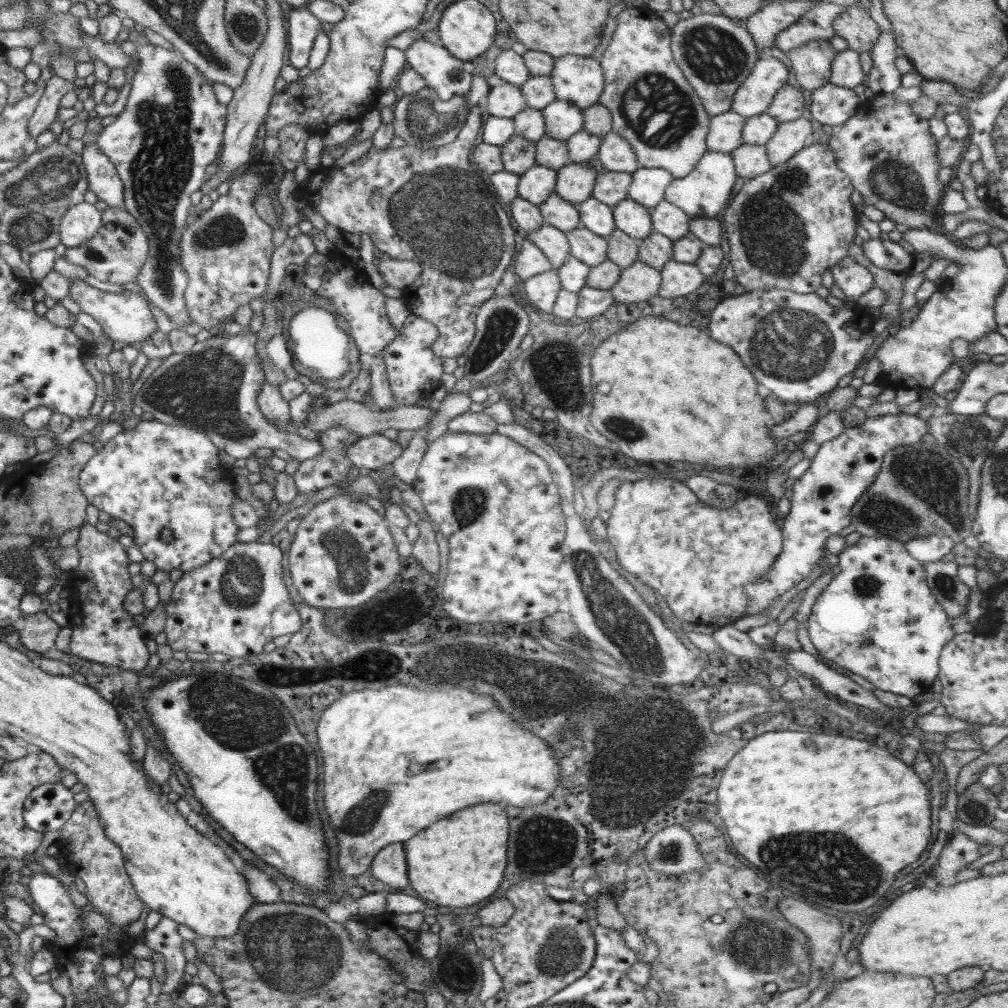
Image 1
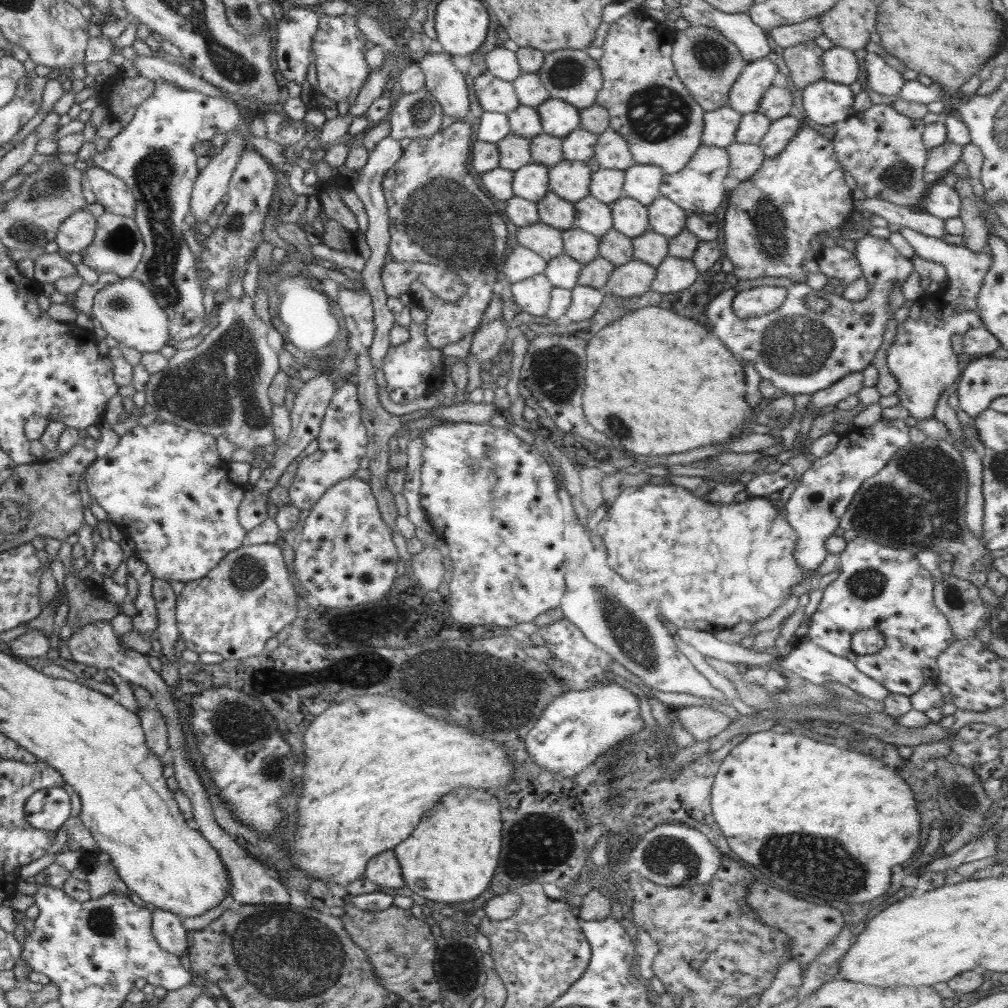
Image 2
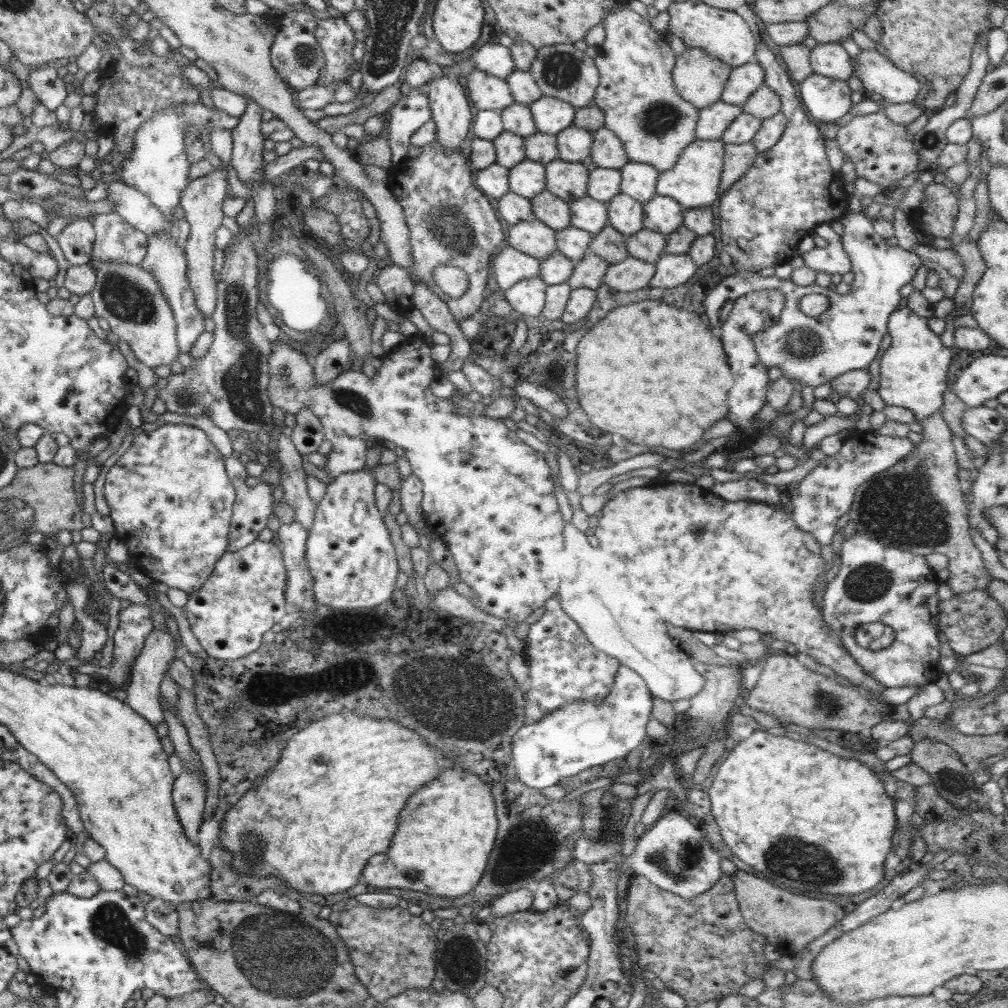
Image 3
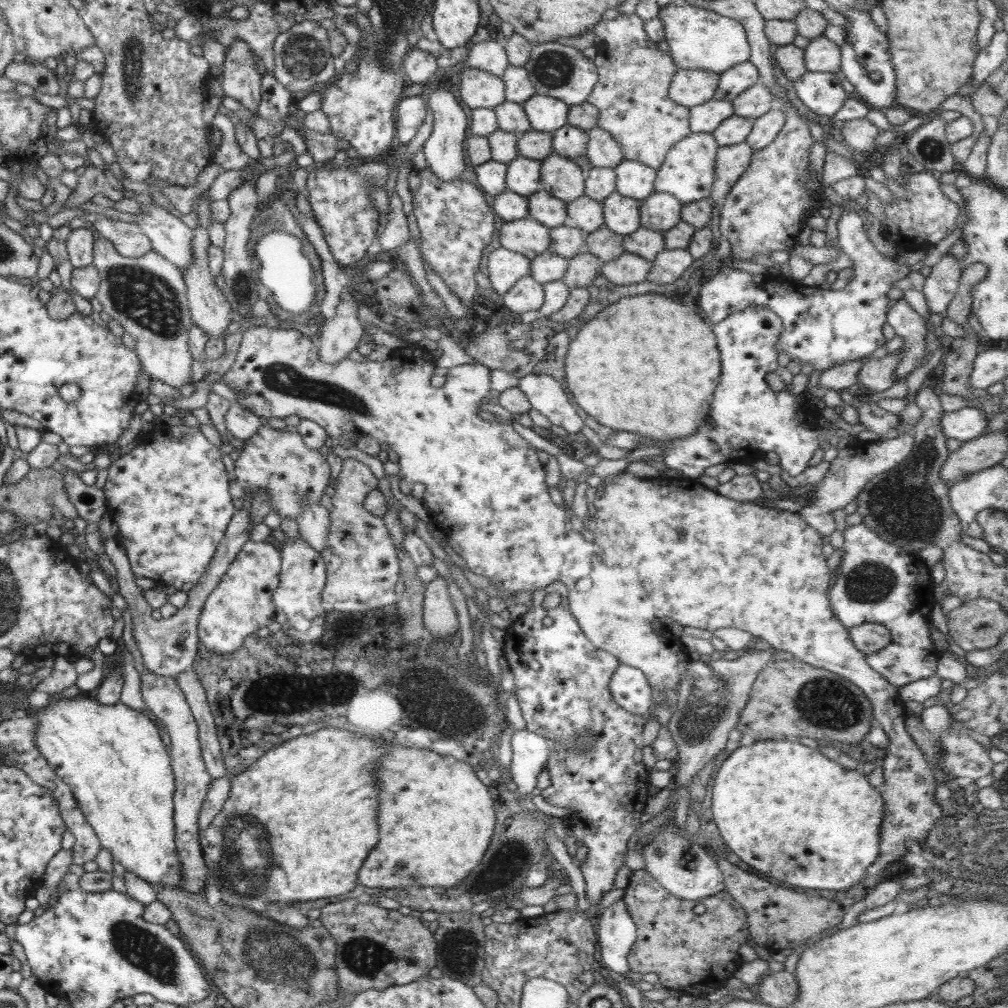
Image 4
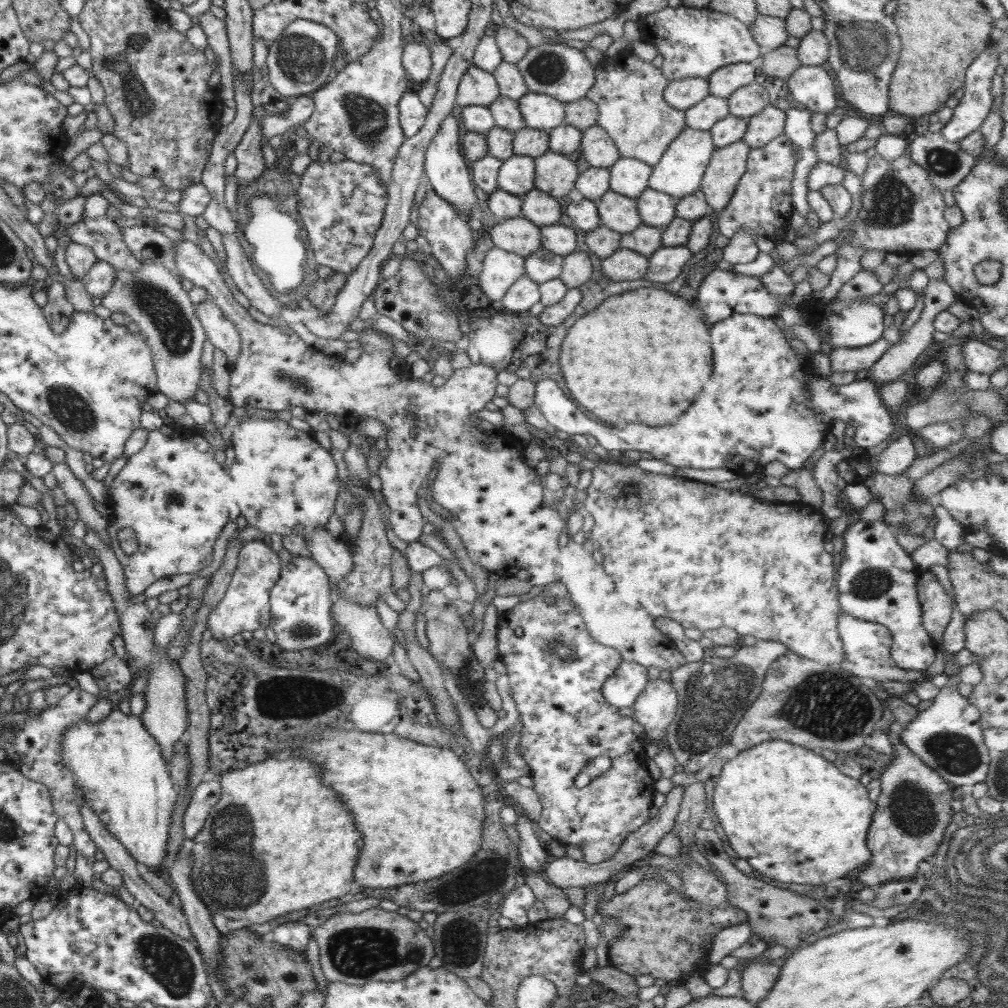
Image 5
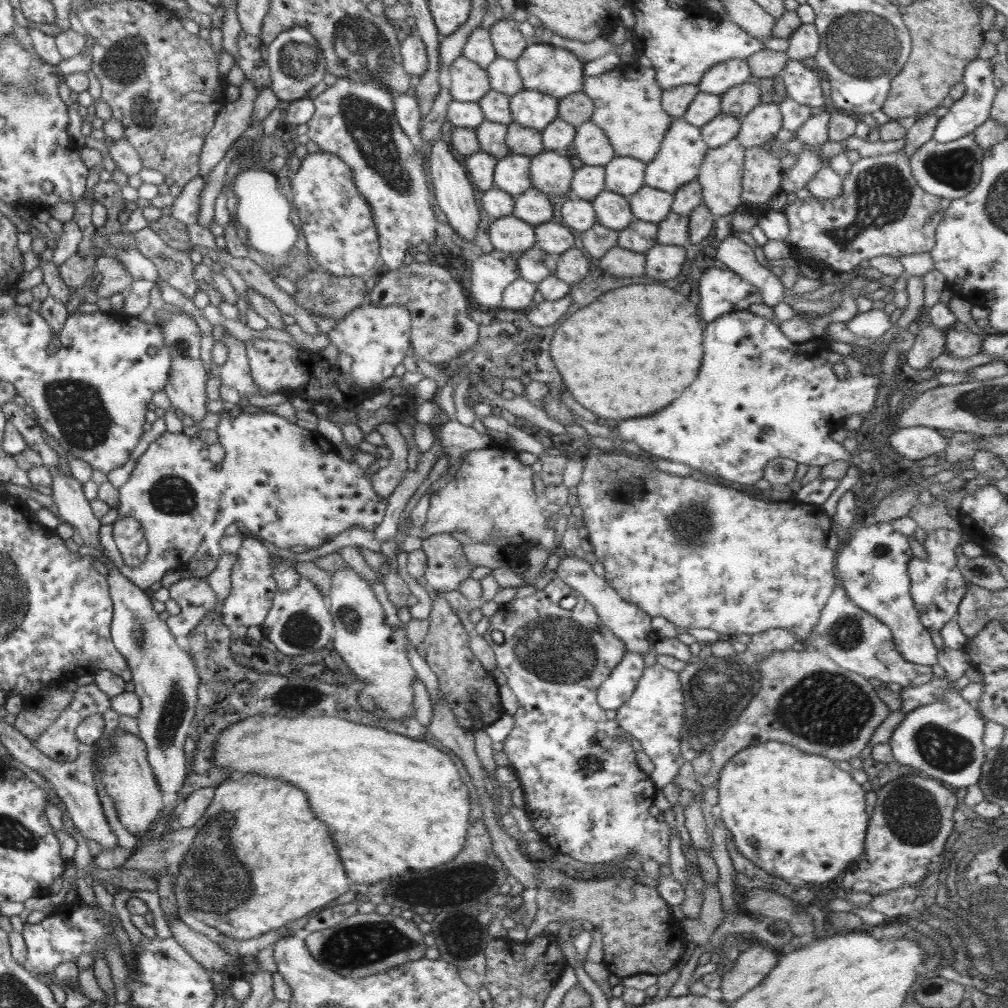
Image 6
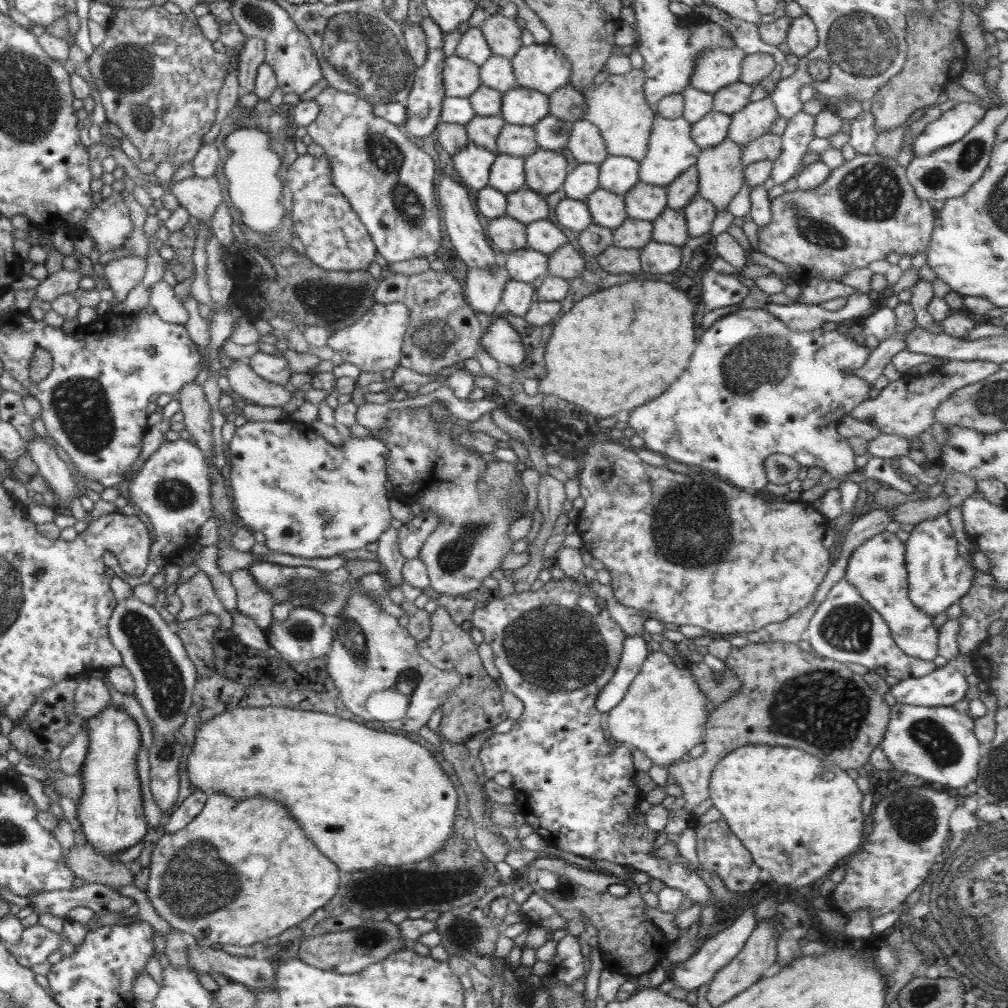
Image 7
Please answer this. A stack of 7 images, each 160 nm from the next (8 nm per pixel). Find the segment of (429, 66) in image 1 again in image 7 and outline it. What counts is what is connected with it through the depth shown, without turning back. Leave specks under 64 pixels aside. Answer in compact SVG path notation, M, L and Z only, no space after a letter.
M443 173L438 186L437 204L444 210L444 225L454 251L460 261L466 264L469 269L491 268L497 264L496 256L488 243L488 236L478 220L472 198L473 192L469 188L466 188L459 181L454 181L450 175Z

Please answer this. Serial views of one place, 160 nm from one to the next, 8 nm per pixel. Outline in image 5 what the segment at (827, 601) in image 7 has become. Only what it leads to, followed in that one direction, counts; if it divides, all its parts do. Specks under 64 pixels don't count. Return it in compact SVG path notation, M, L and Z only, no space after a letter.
M842 611L838 617L837 631L843 642L843 649L845 652L842 671L855 675L863 681L896 681L912 684L913 688L915 685L922 684L924 681L928 680L926 678L926 671L906 672L906 670L900 670L900 668L894 664L894 661L890 656L890 647L893 643L893 636L885 626L882 626L882 624L860 620L859 618L854 618L854 616L850 616L847 612Z

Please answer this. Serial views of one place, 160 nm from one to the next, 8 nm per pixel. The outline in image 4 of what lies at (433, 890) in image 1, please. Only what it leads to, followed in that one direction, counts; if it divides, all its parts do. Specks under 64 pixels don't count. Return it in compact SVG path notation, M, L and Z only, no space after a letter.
M390 743L388 746L390 752L379 760L379 767L376 769L375 776L378 780L382 780L380 788L380 808L378 808L378 830L379 839L374 848L368 853L362 868L357 876L359 887L363 888L406 888L420 884L421 887L442 887L450 888L456 886L460 880L464 880L472 868L476 868L480 864L480 860L488 850L490 839L493 835L493 828L496 824L496 816L494 811L493 797L488 787L475 775L473 768L464 761L455 759L451 756L439 755L436 752L420 750L420 748L406 748L398 744Z

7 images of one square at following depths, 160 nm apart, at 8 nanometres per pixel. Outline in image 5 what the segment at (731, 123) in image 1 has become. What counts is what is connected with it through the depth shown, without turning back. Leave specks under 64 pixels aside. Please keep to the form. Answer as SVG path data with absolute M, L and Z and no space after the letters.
M709 94L685 111L685 124L696 130L709 131L718 120L728 115L730 111L727 99Z

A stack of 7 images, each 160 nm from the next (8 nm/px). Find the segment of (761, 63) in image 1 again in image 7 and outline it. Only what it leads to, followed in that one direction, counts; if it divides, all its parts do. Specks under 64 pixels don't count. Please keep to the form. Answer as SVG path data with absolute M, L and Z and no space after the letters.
M714 47L697 56L690 85L702 92L715 93L739 80L745 52L738 47Z

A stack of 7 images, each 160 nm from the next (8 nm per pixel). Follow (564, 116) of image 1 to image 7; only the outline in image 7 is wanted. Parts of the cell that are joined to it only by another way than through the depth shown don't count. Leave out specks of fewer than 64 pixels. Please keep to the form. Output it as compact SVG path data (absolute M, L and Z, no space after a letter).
M516 86L503 93L501 117L506 123L533 126L549 114L549 97L537 90Z

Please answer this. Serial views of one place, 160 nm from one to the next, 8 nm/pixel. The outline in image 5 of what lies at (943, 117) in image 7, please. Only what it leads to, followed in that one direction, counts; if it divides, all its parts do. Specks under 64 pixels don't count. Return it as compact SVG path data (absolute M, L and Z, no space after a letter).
M990 41L989 46L984 52L981 52L967 68L965 81L964 81L964 94L959 99L959 103L951 111L949 116L945 119L945 124L939 125L937 129L940 134L948 140L948 142L959 142L971 132L978 131L984 119L988 116L994 96L992 94L992 79L996 74L998 68L999 52L996 50L997 43Z

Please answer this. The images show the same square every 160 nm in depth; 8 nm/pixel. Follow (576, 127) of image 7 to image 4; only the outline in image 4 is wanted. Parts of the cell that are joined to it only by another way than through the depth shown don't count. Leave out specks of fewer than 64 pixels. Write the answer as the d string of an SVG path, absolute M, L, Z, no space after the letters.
M596 126L587 133L589 141L585 155L592 166L614 168L625 159L618 141L609 132Z

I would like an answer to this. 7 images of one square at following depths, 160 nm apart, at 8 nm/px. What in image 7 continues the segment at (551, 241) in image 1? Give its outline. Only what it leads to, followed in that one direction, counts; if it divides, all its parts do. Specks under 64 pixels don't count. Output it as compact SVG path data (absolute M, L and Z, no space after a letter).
M510 216L490 220L487 233L490 240L504 253L528 247L526 225Z

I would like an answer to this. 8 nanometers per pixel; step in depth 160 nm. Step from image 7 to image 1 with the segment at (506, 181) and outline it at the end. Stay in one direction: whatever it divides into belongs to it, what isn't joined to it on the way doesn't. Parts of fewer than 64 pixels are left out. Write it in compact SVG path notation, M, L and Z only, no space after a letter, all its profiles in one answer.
M534 165L520 175L518 195L536 206L546 202L555 193L557 171Z

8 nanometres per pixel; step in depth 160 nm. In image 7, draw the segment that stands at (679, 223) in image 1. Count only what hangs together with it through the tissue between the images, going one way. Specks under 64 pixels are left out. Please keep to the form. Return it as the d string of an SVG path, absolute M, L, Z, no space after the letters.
M638 181L623 196L627 216L634 219L654 221L667 207L666 187Z

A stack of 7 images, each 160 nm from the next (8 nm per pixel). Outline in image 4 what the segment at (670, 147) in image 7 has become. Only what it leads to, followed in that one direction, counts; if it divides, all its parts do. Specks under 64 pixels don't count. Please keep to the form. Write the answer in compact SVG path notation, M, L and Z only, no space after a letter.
M690 133L685 139L674 144L666 153L664 162L657 168L654 181L655 192L668 193L680 200L681 204L690 204L709 199L715 177L715 160L718 143L713 133Z

